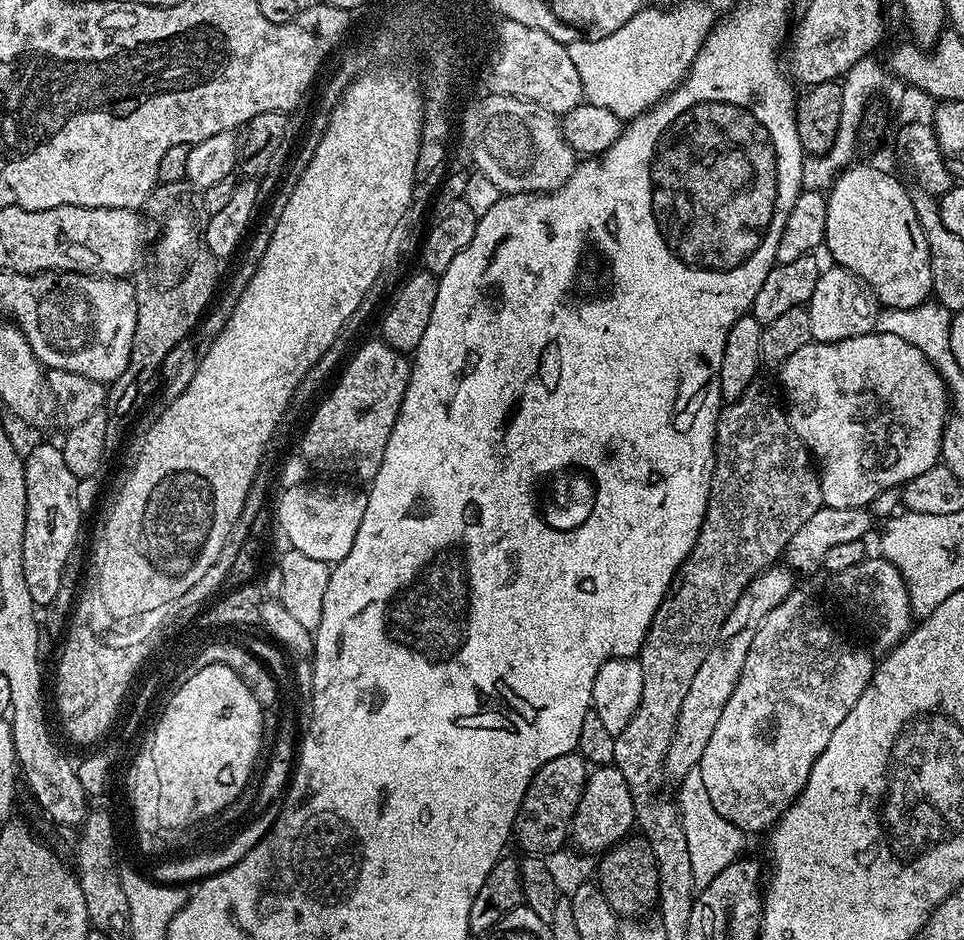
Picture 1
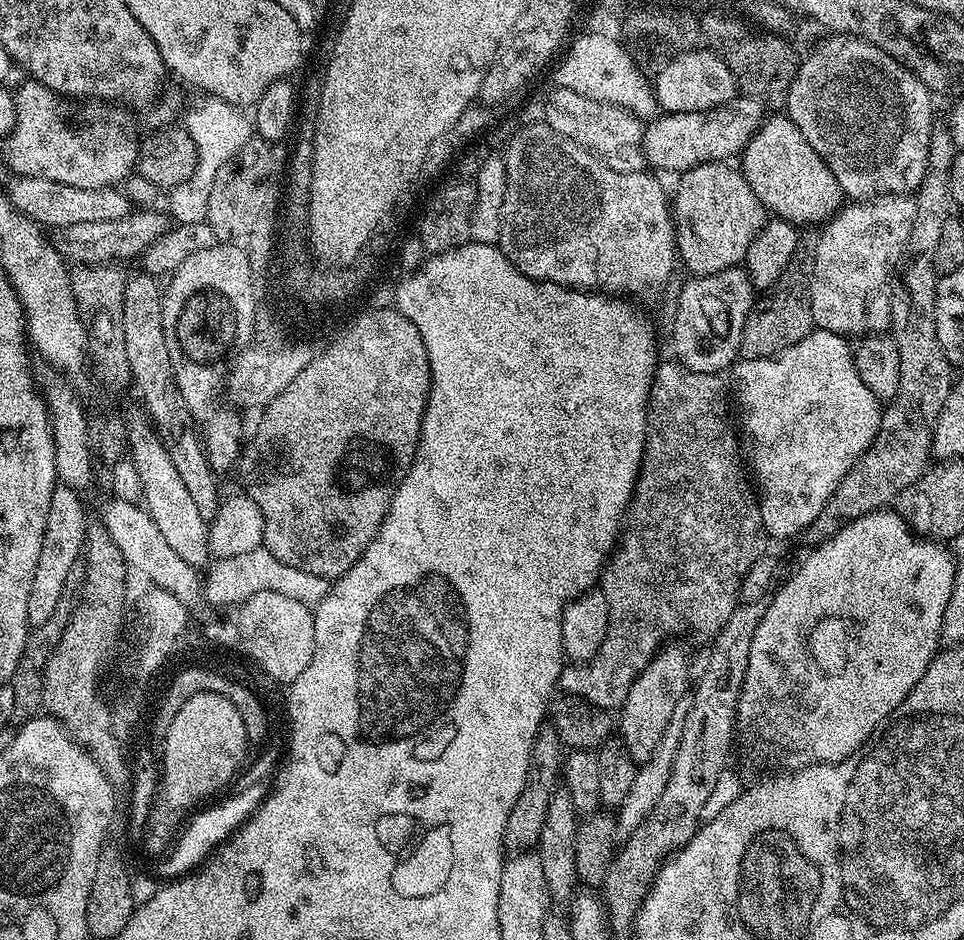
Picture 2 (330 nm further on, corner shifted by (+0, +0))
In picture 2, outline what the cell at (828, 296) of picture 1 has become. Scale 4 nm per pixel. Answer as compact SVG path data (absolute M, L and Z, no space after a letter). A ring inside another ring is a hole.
M893 194L890 196L877 196L875 200L857 200L848 202L840 211L819 229L820 237L814 243L814 259L810 277L810 291L812 294L812 322L821 332L833 332L845 338L863 338L873 334L884 334L892 327L892 294L894 269L899 265L900 255L906 246L906 238L910 238L910 226L914 222L915 199L908 194Z

